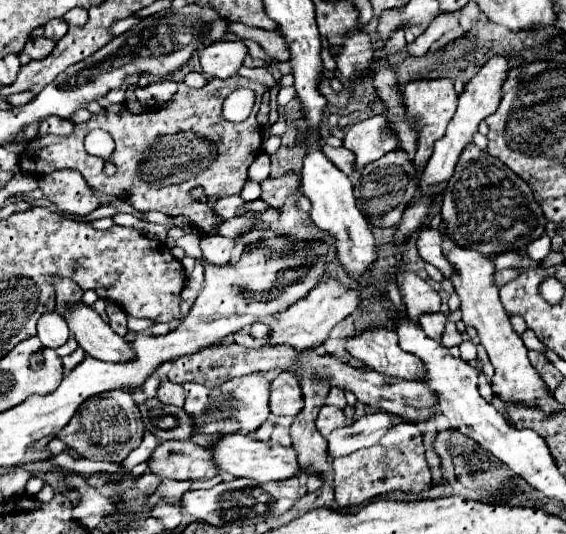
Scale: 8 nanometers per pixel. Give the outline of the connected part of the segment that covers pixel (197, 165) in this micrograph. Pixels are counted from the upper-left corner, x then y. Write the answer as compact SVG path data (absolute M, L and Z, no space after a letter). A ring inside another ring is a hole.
M232 76L232 78L226 78L226 80L220 80L220 78L212 78L204 88L200 90L192 90L192 88L186 88L186 90L180 90L178 94L172 96L172 100L168 102L166 108L158 108L156 112L146 112L146 114L132 114L130 110L122 112L122 114L112 114L112 112L104 112L104 114L92 114L92 118L74 128L72 134L68 136L54 136L54 134L46 134L46 136L38 136L34 140L30 140L26 144L26 148L22 150L20 154L20 170L24 174L30 174L30 176L36 176L36 174L50 174L54 170L60 170L60 168L72 168L72 170L78 170L84 180L88 182L88 186L96 192L102 192L102 194L110 194L110 196L120 196L122 192L128 192L130 196L130 204L138 210L138 212L150 212L150 210L160 210L168 216L186 216L190 218L200 230L204 232L212 232L214 226L220 222L220 218L214 214L212 206L218 201L218 198L226 198L226 196L234 196L234 194L240 194L242 192L242 184L246 184L246 178L248 178L248 166L252 164L256 152L260 152L260 146L262 146L262 128L260 124L256 122L256 114L258 114L258 108L260 108L260 102L262 102L262 96L268 88L260 82L252 82L252 80L246 80L242 76ZM236 88L250 88L256 92L256 104L254 104L254 110L250 114L248 120L244 122L238 122L238 124L232 124L228 120L222 118L222 102L226 100L226 96L230 92L234 92ZM94 128L102 128L106 132L112 134L112 138L116 140L116 150L114 154L110 156L110 162L116 166L116 174L114 176L106 176L104 174L104 164L106 160L102 158L96 158L96 156L88 156L86 150L84 150L84 136L94 130ZM156 170L176 170L172 172L178 174L178 180L180 184L172 184L172 186L156 186ZM190 188L204 188L206 196L208 196L208 202L205 204L194 204L196 200L190 200L188 192Z

